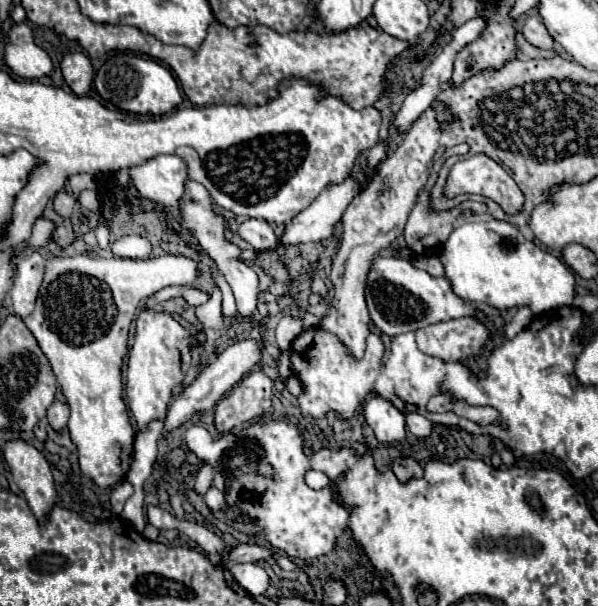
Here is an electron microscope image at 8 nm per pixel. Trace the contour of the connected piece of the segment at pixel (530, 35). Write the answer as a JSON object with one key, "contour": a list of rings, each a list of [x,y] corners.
{"contour":[[[528,16],[524,22],[522,22],[522,36],[536,48],[542,48],[542,50],[550,50],[554,40],[552,36],[548,34],[546,26],[542,24],[540,16]]]}

